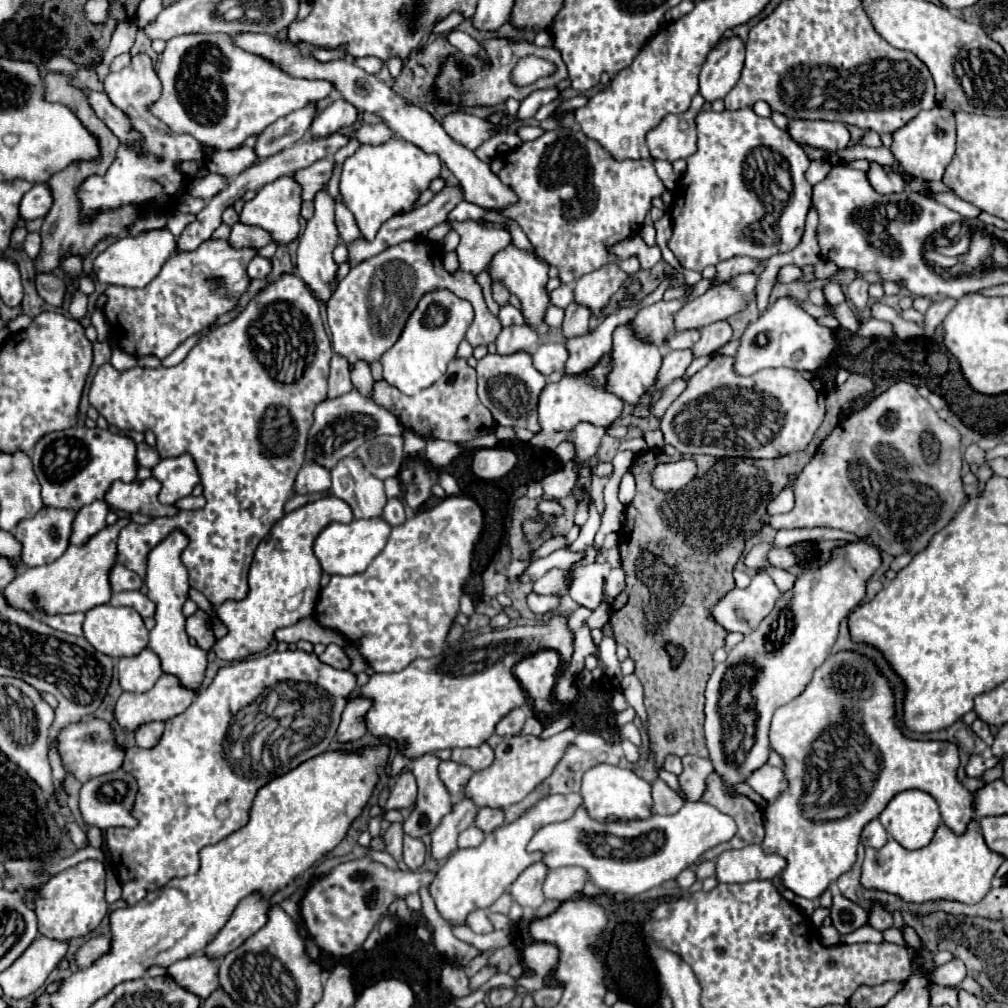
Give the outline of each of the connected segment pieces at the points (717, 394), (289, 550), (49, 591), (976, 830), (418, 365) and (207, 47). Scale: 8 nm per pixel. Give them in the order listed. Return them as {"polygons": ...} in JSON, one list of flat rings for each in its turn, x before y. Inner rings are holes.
{"polygons":[[[718,355,714,357,706,367,702,367,696,375,692,375,692,379,688,381,688,387,682,391,682,395,666,409,660,429,664,431,664,439,668,439,670,445,676,447,678,453,682,455,696,455,696,453,704,453,704,455,714,455,714,457,750,457,750,459,768,459,768,457,782,457,788,453,796,453,796,451,804,451,808,447,808,443,812,441,816,429,820,427,824,419,824,385,820,379,814,377,814,373,790,373,790,369,762,369,750,377,738,375,734,369,734,357,730,355]],[[336,495,320,497,304,507,286,513,280,521,276,521,270,533,260,541,254,561,250,565,248,583,250,593,242,601,226,601,218,607,218,617,228,625,228,635,216,641,212,647,216,655,228,663,248,657,250,653,258,653,268,647,274,637,274,631,286,625,294,625,302,617,308,617,314,612,314,601,320,594,320,575,318,561,314,555,313,545,322,529,330,523,348,523,354,519,350,505],[302,593,304,599,296,611,286,609,286,601,294,595]],[[120,517,114,525,106,525,100,533,92,535,84,545,70,545,68,551,42,567,30,567,24,573,16,575,16,579,4,589,6,601,18,609,24,609,28,613,34,611,32,599,28,599,32,593,40,599,40,607,44,607,48,613,86,613,88,609,96,605,110,603,112,587,110,587,110,569,118,561,118,535,120,531,130,523,130,517]],[[972,819,962,835,956,835,948,825,940,823,928,847,908,851,894,839,890,839,882,849,868,847,860,883,868,889,894,893,904,901,922,903,928,899,950,899,978,903,990,891,992,877,1002,863,1004,857,988,849,978,819]],[[434,289,430,293,424,293,416,309,410,313,402,335,380,359,384,367,384,379,390,385,398,387,404,395,412,395,418,389,436,383,446,373,448,361,454,359,458,343,464,339,472,317,472,305,448,289]],[[196,33,196,35,180,35,170,39,162,53,158,77,162,81,162,93,160,99,150,105,152,115,164,121,172,131,188,133,212,151,236,149,250,135,262,133,270,123,274,123,282,115,302,109,308,103,316,103,328,97,332,91,336,91,332,81,290,77,272,61,238,47,232,35,228,33,210,33,210,35]]]}

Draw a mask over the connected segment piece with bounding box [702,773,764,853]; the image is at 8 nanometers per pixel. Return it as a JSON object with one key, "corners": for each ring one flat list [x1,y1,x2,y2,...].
{"corners":[[712,773,712,777,708,777,708,793,704,793,702,801,714,805,722,813,728,813,738,825,736,835,728,843,722,843,722,849,718,849,720,853,762,843,764,821,760,807,746,795,728,795,720,775]]}

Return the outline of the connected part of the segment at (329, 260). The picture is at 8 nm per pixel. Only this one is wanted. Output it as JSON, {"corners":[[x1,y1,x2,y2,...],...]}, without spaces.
{"corners":[[320,191,314,199,316,211,314,217,308,221,306,231,300,237,300,245,298,245,298,265,296,265,296,273,300,275,300,279,310,287,310,291,322,301,328,303,328,299,332,297,332,293,338,287,338,265,332,257,332,251,340,239,336,225,334,225,334,199,328,195,328,191]]}

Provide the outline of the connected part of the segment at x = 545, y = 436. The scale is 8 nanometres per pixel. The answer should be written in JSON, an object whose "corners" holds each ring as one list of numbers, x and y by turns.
{"corners":[[612,353,604,355,598,363,594,363,588,371,580,375,564,375,558,383,546,385,538,401,540,431,530,439,530,443,544,449,556,449,562,441,572,441,576,425,584,421,608,429,624,411,624,401,606,389,610,371,612,371]]}

